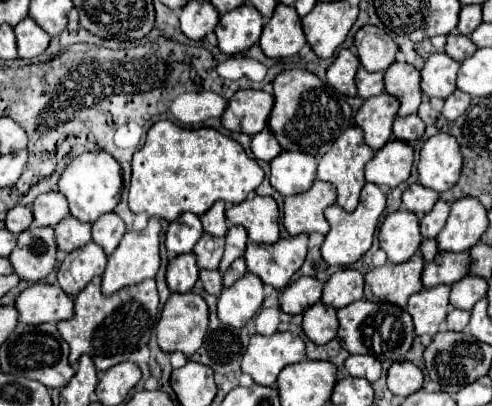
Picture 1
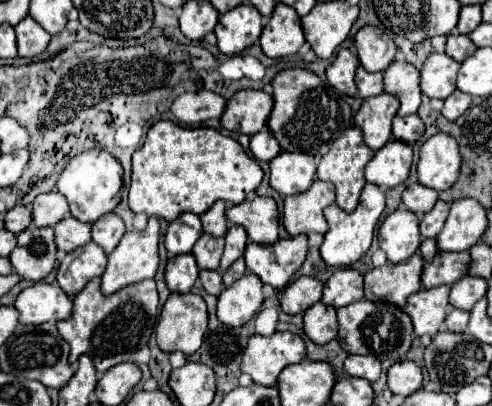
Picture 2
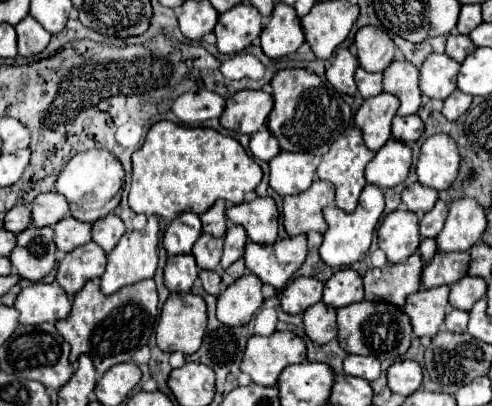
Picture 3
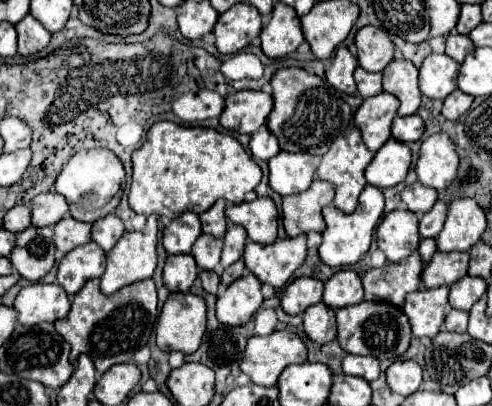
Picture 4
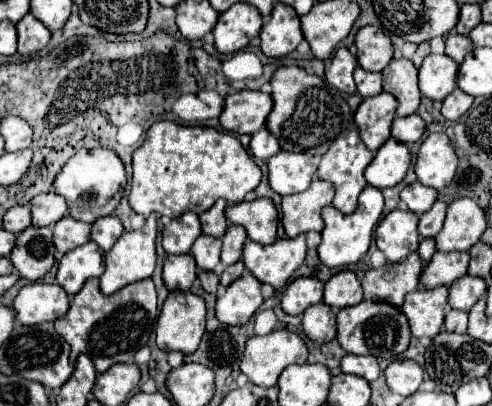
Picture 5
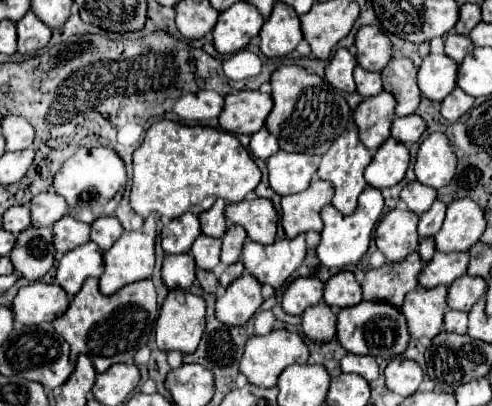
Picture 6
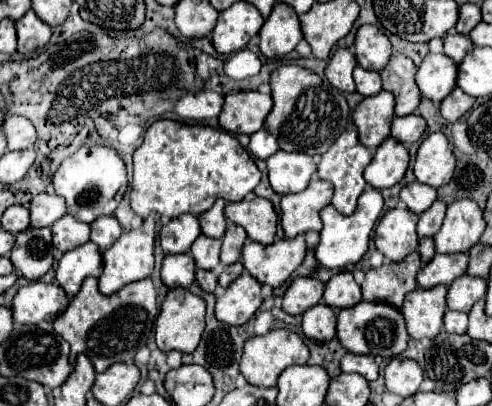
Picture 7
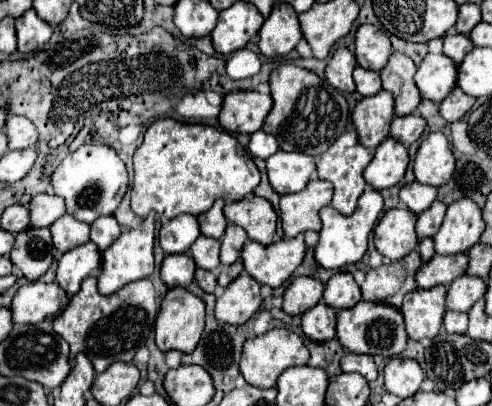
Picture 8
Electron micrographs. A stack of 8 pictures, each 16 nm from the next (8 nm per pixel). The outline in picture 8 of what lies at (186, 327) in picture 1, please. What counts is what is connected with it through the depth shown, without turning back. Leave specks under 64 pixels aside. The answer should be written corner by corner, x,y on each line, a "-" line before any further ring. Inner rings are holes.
172,288
156,318
156,344
162,352
192,352
204,330
204,300
184,288

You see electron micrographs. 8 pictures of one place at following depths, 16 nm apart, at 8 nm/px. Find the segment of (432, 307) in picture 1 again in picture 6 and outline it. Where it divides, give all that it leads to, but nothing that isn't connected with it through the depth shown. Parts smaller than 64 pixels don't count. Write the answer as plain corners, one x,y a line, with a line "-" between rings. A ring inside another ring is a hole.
436,286
432,290
418,288
406,296
402,312
408,320
412,338
434,338
440,332
446,312
446,294
446,286

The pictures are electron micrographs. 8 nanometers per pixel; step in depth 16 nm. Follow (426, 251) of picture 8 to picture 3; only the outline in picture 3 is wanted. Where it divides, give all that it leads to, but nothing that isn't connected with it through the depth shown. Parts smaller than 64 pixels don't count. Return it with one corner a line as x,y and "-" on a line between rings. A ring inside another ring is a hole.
424,238
422,244
420,244
420,248
418,248
418,252
420,252
420,256
422,256
424,262
432,260
432,256
436,254
436,240
434,238

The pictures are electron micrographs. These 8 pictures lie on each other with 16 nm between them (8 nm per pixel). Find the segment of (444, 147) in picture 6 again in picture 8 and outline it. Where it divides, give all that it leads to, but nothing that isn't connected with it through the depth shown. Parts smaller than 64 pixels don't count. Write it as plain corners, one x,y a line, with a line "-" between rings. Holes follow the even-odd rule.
442,132
428,134
428,138
422,140
416,162
414,162
414,174
420,184
428,186
442,186
446,184
454,174
456,158
452,154
450,142

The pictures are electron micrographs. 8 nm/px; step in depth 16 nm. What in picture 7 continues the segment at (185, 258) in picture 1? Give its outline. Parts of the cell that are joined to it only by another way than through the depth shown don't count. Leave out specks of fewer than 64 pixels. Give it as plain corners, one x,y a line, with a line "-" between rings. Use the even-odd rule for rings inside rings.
172,254
164,258
162,282
168,288
188,288
194,282
196,264
190,254

